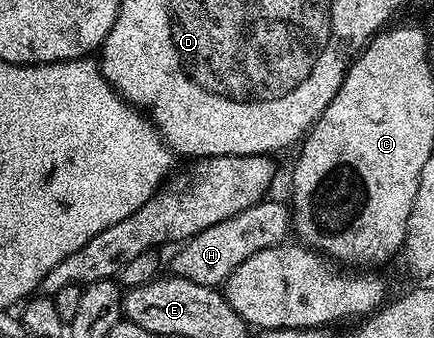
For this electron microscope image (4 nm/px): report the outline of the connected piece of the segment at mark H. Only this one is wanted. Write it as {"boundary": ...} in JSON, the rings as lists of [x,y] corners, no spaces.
{"boundary":[[[263,201],[236,213],[236,217],[228,217],[228,221],[220,221],[216,225],[208,225],[191,239],[185,240],[177,248],[174,255],[173,274],[190,279],[196,285],[217,288],[225,284],[226,278],[240,266],[252,253],[260,249],[276,247],[287,242],[292,231],[292,211],[285,202],[270,203]]]}

